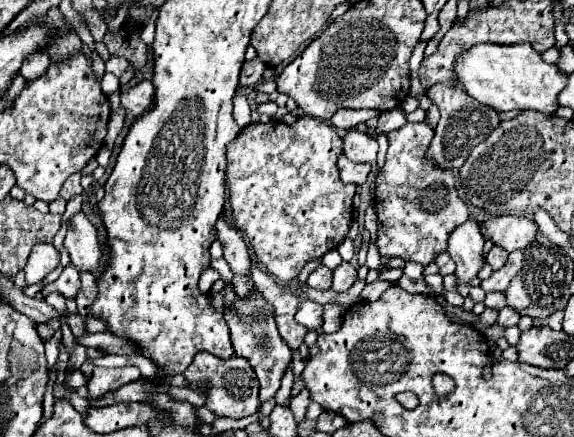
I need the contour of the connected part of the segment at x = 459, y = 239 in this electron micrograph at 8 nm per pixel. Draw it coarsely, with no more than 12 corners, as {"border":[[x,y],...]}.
{"border":[[474,220],[456,226],[448,252],[460,278],[458,292],[469,295],[470,280],[484,264],[484,238]]}

